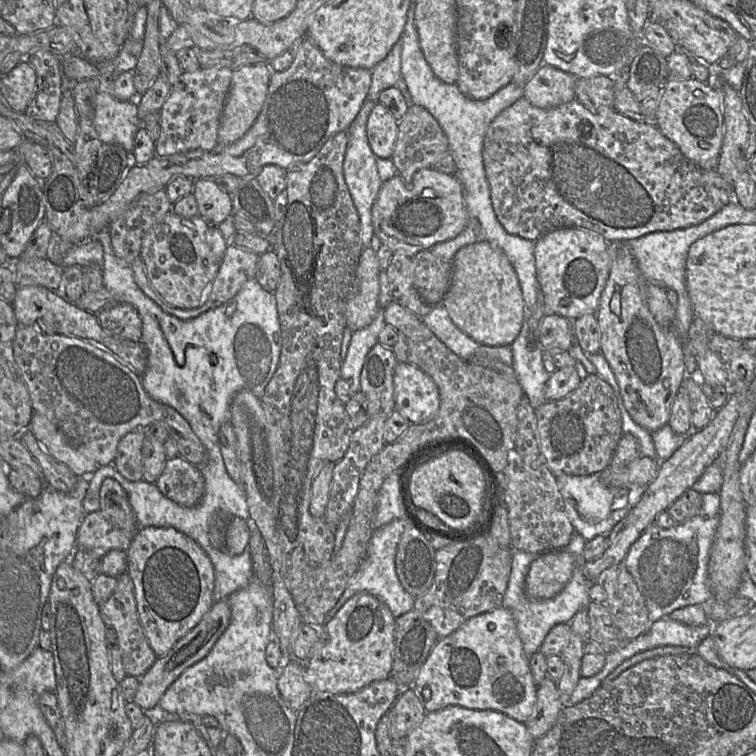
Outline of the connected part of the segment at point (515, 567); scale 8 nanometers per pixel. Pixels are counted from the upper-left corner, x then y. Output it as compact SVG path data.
M576 531L574 532L565 549L572 553L579 563L577 563L572 577L564 589L555 597L547 600L530 599L525 592L527 573L531 563L536 559L538 554L520 550L512 551L511 571L507 589L502 600L502 607L512 613L516 622L518 635L522 641L524 653L529 659L534 653L539 651L546 635L557 624L570 623L574 633L583 639L587 639L588 637L590 625L586 607L590 602L589 588L591 582L585 578L582 571L582 562L586 561L581 560L586 542L580 534Z

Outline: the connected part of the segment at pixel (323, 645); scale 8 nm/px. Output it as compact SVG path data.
M360 592L349 598L335 616L317 629L318 642L308 659L304 680L314 692L349 694L390 677L395 649L395 618L377 597Z

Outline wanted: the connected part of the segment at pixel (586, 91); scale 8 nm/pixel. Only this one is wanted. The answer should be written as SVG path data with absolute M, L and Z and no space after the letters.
M596 75L576 79L575 99L591 112L599 107L614 108L615 85L612 77Z

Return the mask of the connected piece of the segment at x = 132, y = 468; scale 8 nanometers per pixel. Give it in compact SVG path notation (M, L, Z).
M136 429L121 438L113 465L118 472L130 481L143 479L142 447L145 430Z

